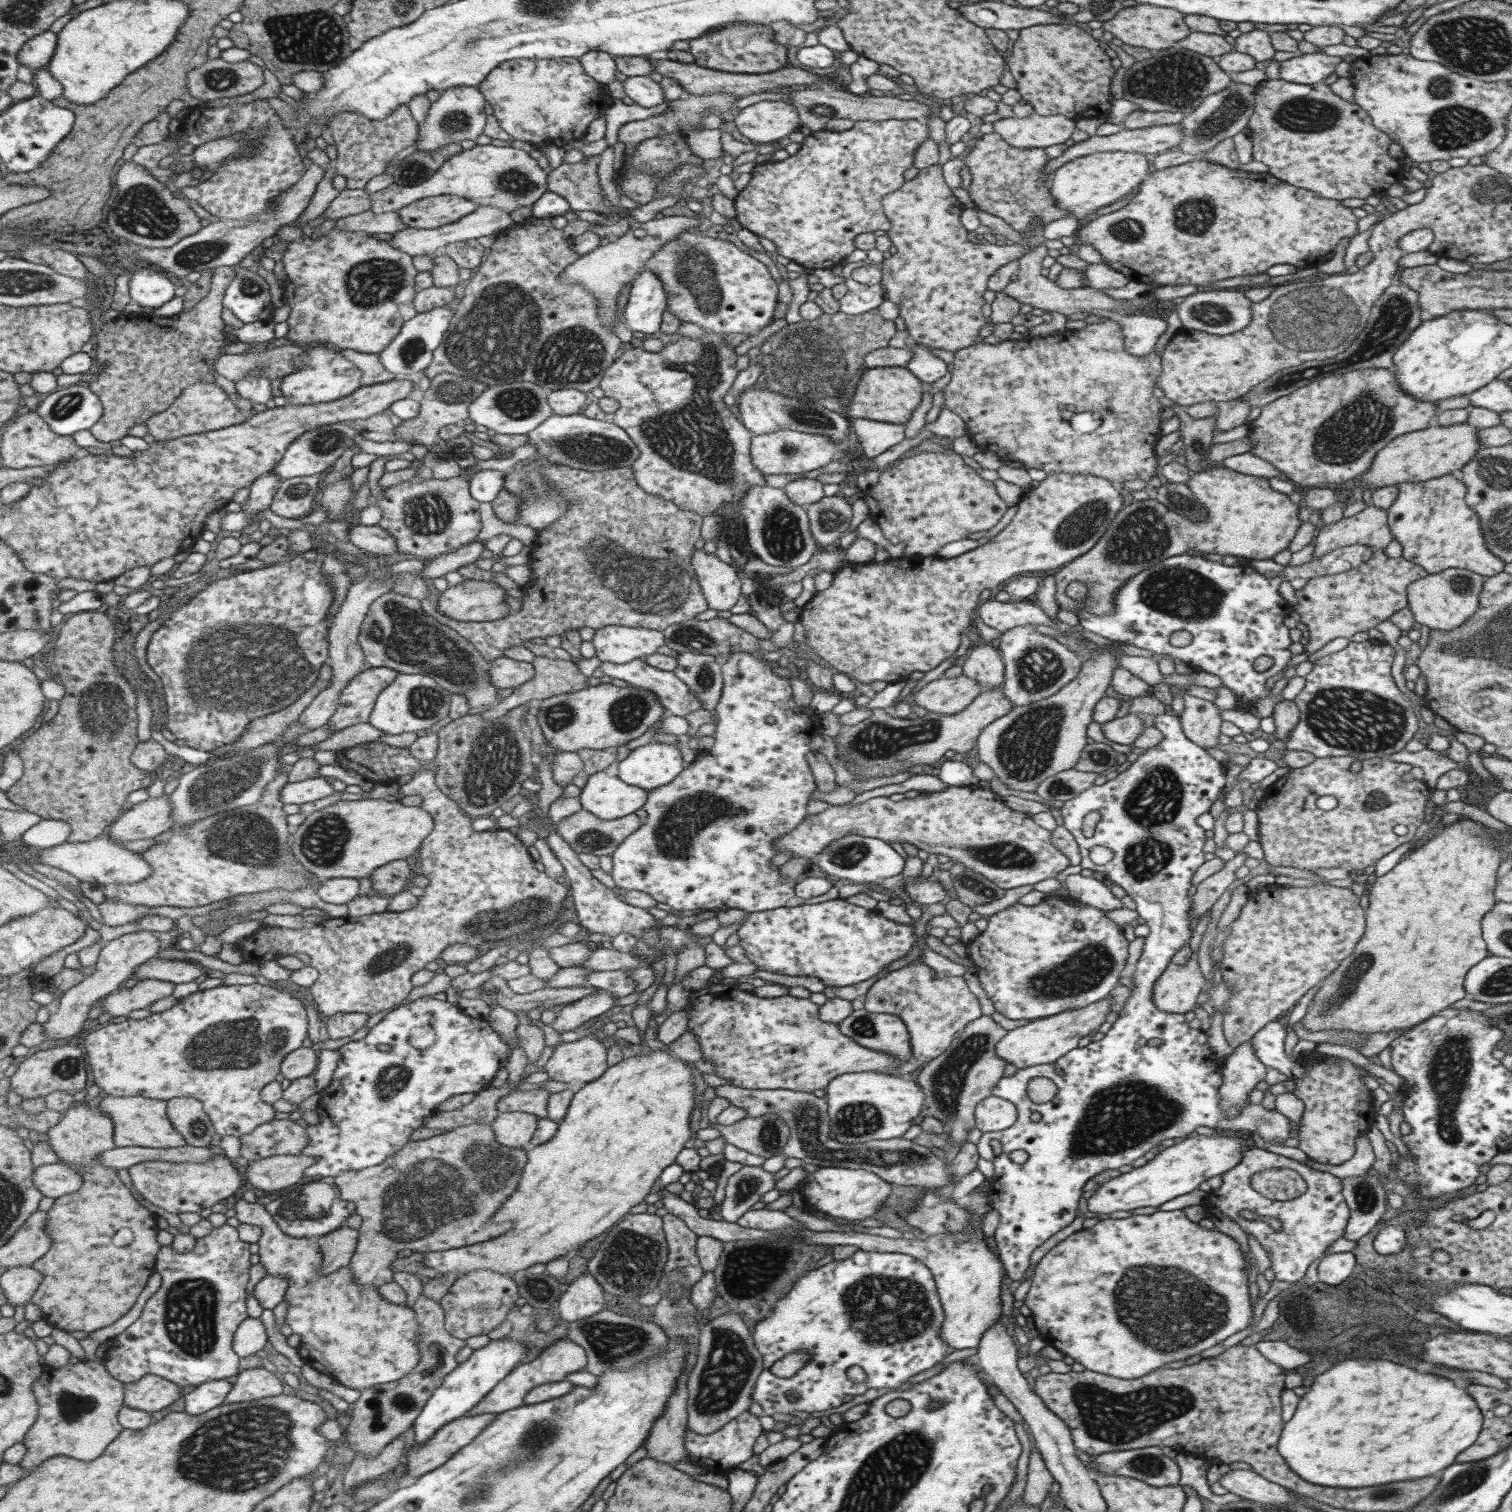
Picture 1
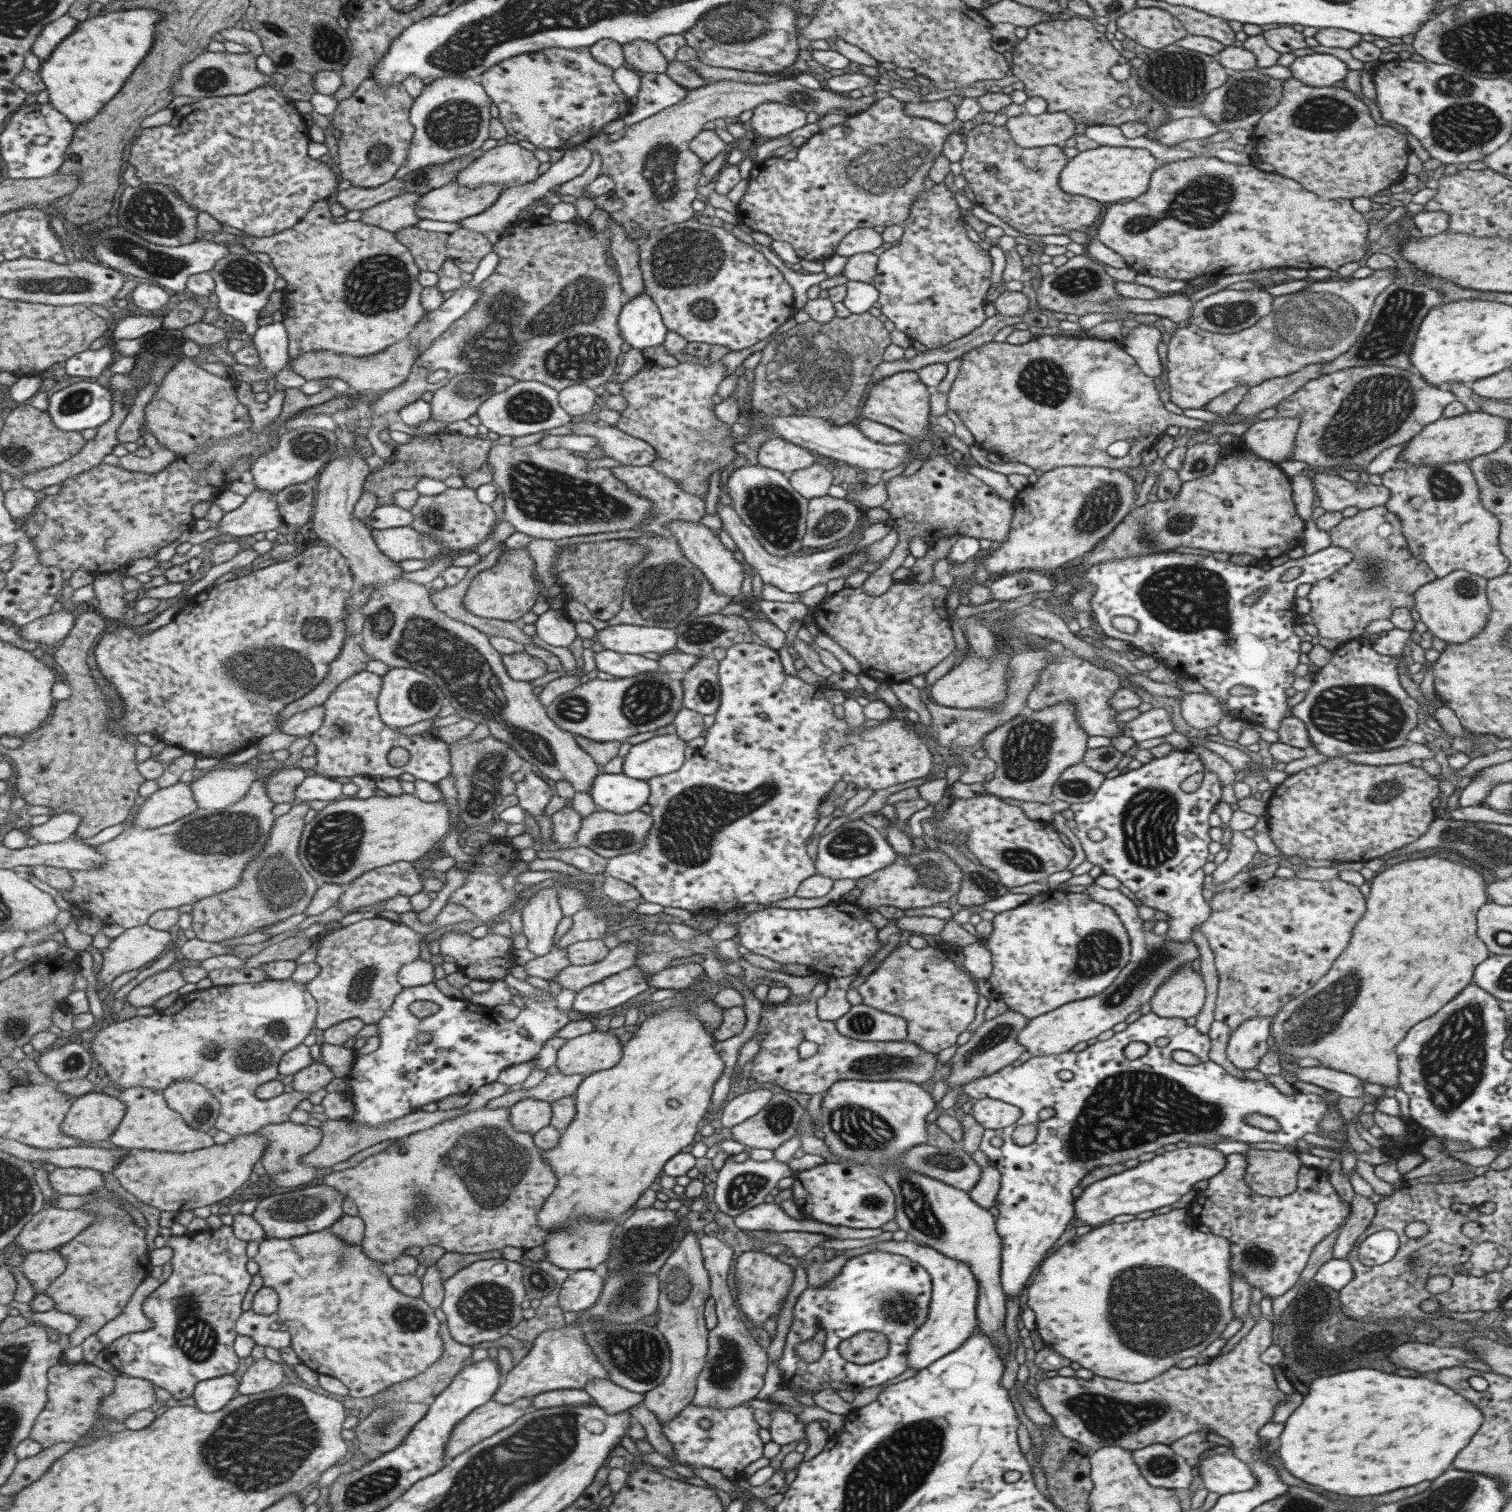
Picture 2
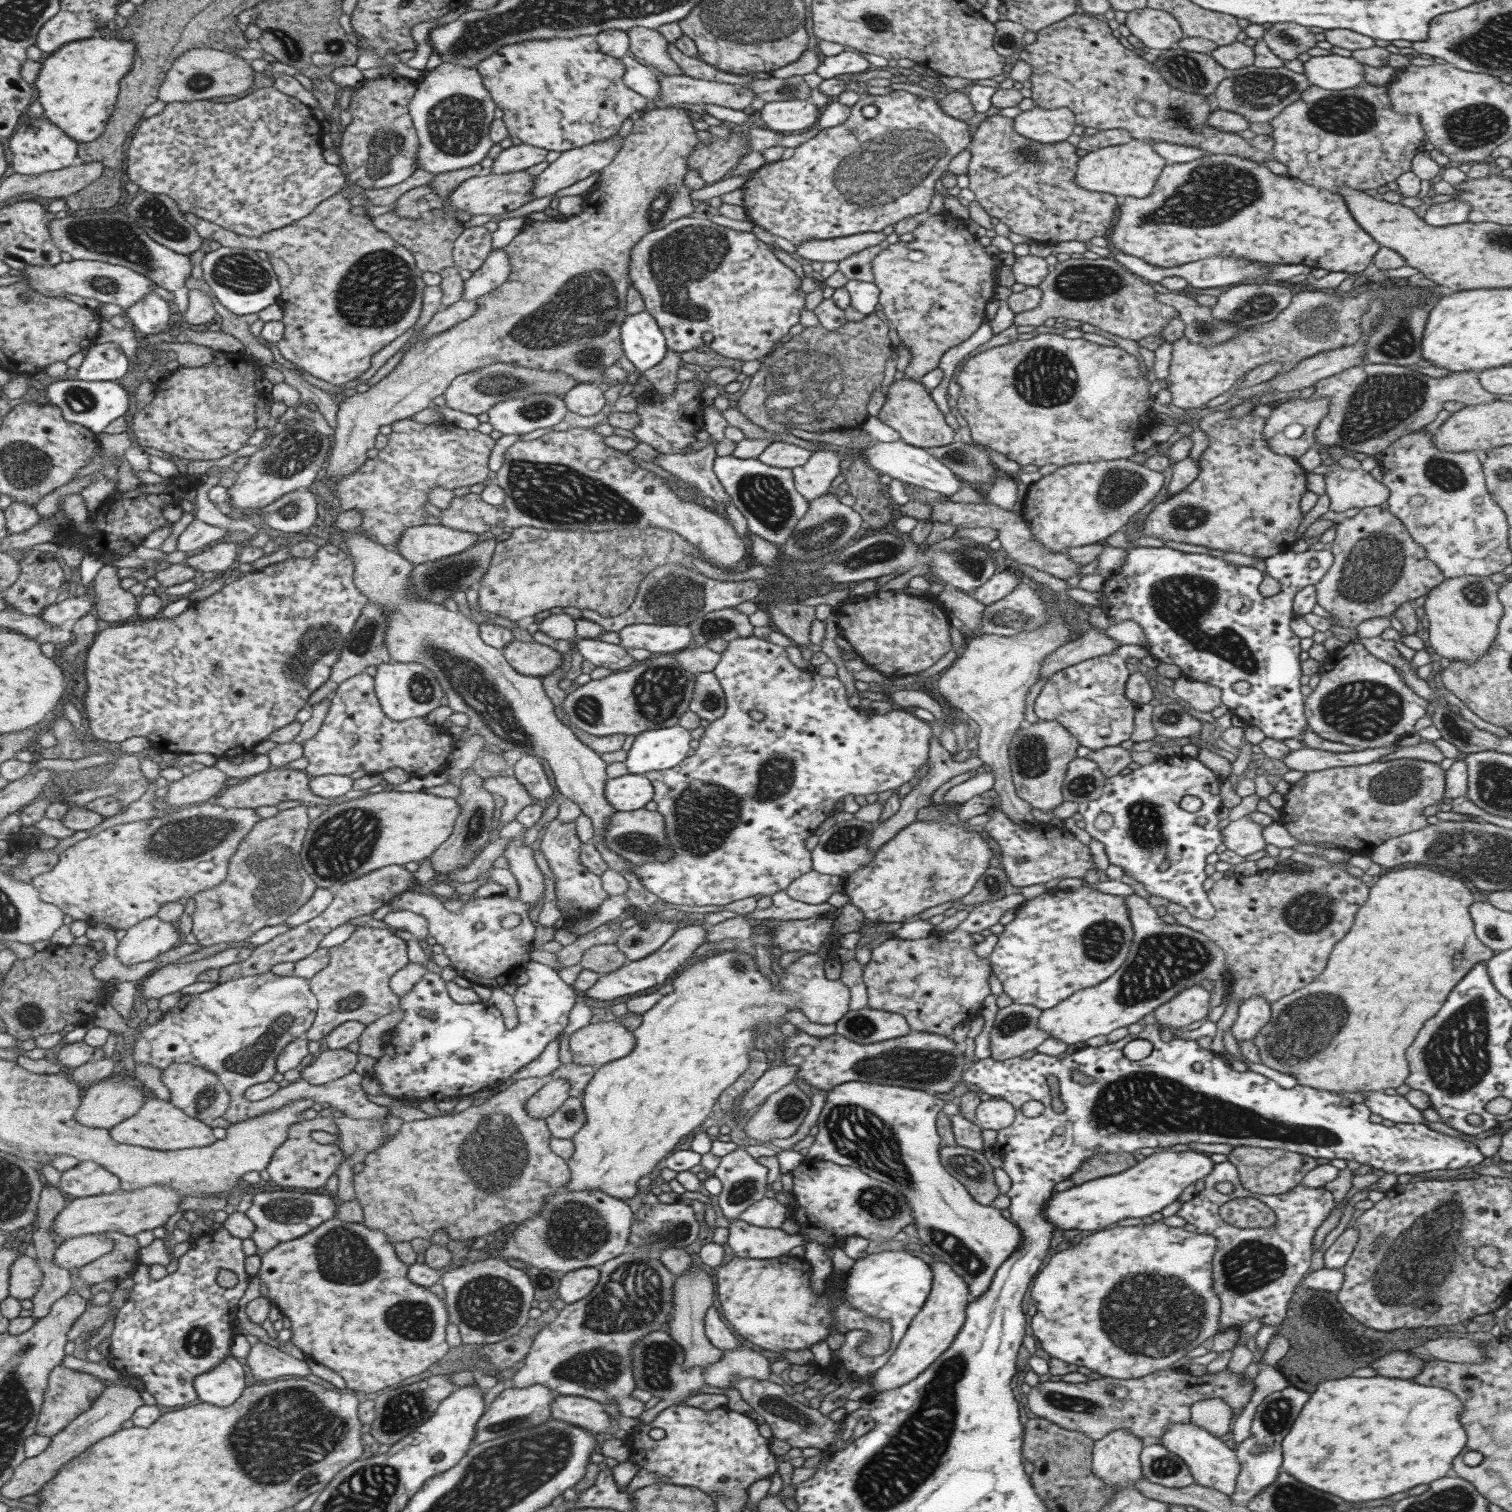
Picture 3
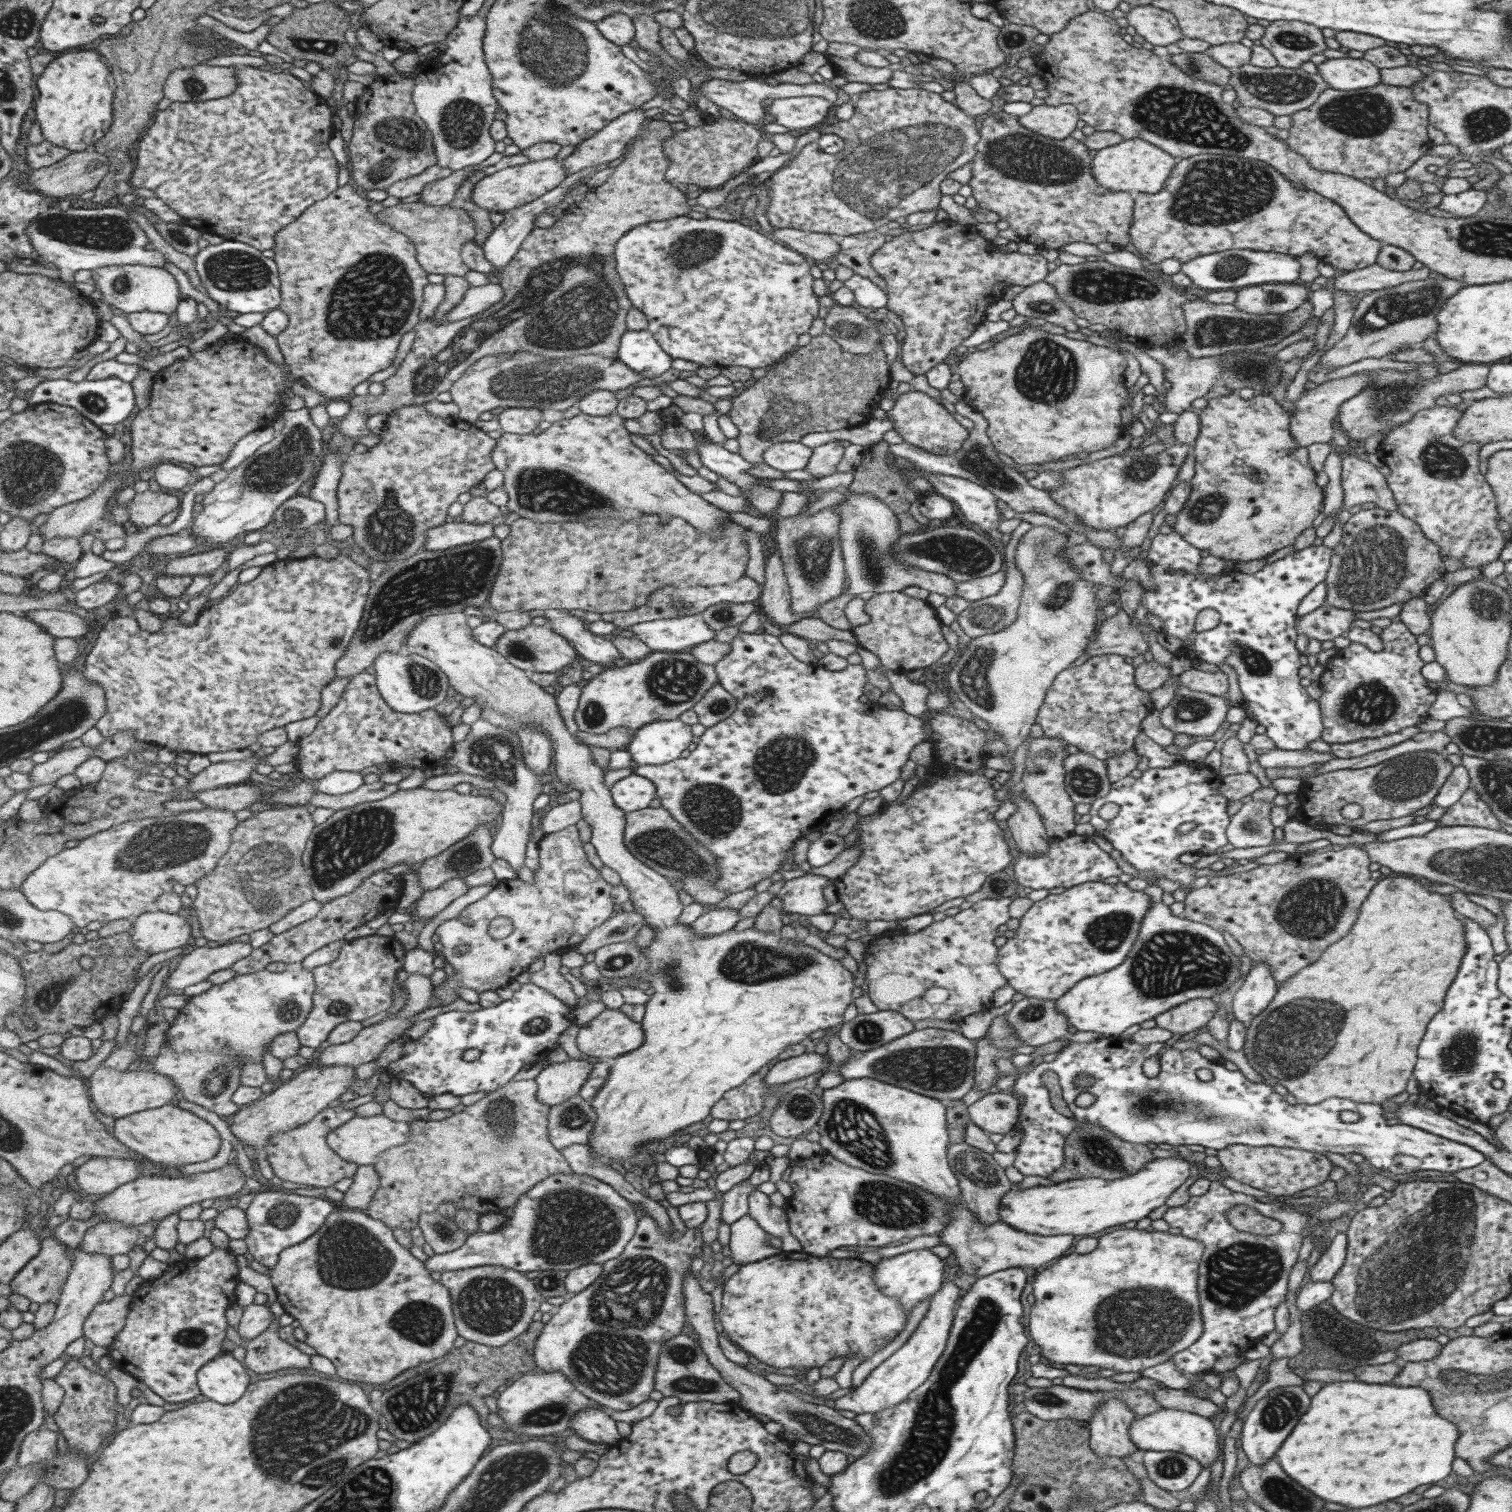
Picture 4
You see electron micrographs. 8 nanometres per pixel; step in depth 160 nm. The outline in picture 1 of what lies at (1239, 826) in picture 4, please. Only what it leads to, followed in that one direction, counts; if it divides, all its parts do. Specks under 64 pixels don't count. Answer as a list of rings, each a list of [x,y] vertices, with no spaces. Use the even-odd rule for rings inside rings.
[[[1242,850],[1235,852],[1233,859],[1225,861],[1223,869],[1207,876],[1196,885],[1195,893],[1190,896],[1192,907],[1188,912],[1192,916],[1193,922],[1210,910],[1211,906],[1215,904],[1215,900],[1235,879],[1233,872],[1243,865],[1245,857],[1247,856]]]

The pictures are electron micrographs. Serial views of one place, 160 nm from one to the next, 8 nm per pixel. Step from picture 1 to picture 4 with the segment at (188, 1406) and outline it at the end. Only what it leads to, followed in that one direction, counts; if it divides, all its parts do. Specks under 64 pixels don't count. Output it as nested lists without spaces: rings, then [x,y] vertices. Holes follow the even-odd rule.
[[[233,1350],[222,1351],[215,1360],[201,1368],[198,1375],[198,1384],[202,1394],[208,1399],[214,1400],[219,1404],[233,1404],[244,1398],[244,1394],[251,1384],[251,1376],[247,1374],[247,1366],[235,1358]]]

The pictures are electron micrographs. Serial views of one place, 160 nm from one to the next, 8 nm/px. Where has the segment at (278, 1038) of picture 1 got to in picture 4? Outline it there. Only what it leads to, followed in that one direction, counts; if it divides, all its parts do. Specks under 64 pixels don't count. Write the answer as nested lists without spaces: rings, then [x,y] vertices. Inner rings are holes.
[[[308,967],[300,970],[269,972],[265,969],[253,974],[237,975],[229,982],[213,985],[207,992],[190,997],[179,1010],[180,1015],[165,1035],[179,1053],[197,1050],[218,1052],[230,1046],[246,1063],[242,1068],[241,1084],[263,1086],[269,1082],[263,1060],[265,1051],[280,1034],[297,1032],[312,1011],[316,996],[316,977]]]

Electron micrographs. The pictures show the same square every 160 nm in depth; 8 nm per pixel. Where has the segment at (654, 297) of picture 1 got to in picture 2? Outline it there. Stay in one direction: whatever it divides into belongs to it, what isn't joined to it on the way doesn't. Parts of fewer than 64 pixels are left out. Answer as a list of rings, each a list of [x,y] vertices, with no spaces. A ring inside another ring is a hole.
[[[644,290],[626,303],[623,302],[617,329],[622,341],[641,352],[644,348],[663,345],[668,332],[657,305]]]

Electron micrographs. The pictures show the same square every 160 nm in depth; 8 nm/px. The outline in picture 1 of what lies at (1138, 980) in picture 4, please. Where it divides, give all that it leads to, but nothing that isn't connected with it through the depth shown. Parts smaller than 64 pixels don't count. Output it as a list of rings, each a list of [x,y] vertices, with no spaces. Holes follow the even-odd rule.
[[[1079,873],[1069,874],[1065,876],[1063,888],[1068,891],[1070,899],[1076,899],[1103,912],[1122,907],[1109,888],[1093,877],[1081,876]],[[1108,995],[1083,1008],[1066,1010],[1013,1028],[994,1044],[994,1055],[1002,1058],[1007,1064],[1013,1064],[1017,1069],[1055,1062],[1066,1052],[1075,1048],[1082,1036],[1087,1035],[1091,1030],[1097,1030],[1104,1022],[1105,1014],[1109,1012],[1109,1003]]]

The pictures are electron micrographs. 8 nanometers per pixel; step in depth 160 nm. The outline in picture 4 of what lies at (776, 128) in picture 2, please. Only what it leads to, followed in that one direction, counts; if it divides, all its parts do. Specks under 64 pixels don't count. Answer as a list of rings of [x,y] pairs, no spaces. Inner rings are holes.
[[[818,96],[773,99],[771,104],[764,108],[777,124],[789,130],[815,127],[833,110],[831,101]]]

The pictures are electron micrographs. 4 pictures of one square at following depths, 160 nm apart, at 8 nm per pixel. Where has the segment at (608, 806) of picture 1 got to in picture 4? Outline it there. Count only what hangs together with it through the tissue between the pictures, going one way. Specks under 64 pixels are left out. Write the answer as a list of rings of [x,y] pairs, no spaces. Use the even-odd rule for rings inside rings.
[[[634,773],[614,782],[608,789],[613,804],[624,813],[647,808],[655,796],[653,783]]]

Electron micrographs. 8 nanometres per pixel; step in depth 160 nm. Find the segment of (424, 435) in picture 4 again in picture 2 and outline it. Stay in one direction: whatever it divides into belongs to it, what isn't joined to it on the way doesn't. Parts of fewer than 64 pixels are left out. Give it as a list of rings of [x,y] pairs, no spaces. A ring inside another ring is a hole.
[[[449,432],[424,438],[415,436],[411,441],[401,445],[391,444],[393,445],[392,455],[384,461],[380,470],[369,472],[363,486],[362,493],[372,492],[376,496],[376,506],[393,504],[391,494],[397,490],[414,488],[414,484],[422,477],[445,481],[449,476],[462,478],[472,470],[481,468],[487,460],[487,451],[495,441]]]

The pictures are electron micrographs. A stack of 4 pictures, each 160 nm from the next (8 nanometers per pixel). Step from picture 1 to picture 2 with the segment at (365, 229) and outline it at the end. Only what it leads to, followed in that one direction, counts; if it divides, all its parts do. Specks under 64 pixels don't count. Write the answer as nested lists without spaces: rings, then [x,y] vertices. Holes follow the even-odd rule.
[[[403,192],[399,196],[361,211],[359,221],[395,234],[395,231],[413,227],[421,220],[415,215],[414,210],[419,198],[421,198],[419,193]]]

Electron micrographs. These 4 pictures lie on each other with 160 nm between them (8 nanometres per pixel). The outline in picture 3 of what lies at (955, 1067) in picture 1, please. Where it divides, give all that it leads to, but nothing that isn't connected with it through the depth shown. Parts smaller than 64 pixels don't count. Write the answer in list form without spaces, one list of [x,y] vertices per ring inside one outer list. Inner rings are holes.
[[[1011,1003],[999,1008],[988,1034],[989,1058],[1007,1060],[1033,1050],[1048,1038],[1037,1026],[1042,1010],[1030,1004]]]

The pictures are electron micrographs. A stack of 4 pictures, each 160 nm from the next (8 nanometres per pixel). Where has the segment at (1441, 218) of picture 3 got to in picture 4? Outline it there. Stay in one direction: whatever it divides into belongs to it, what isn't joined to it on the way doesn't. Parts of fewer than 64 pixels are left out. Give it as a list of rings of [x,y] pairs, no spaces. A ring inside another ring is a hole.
[[[1469,189],[1458,194],[1443,195],[1439,209],[1449,212],[1451,218],[1469,218],[1477,212],[1482,212],[1482,207],[1488,205],[1491,192]]]

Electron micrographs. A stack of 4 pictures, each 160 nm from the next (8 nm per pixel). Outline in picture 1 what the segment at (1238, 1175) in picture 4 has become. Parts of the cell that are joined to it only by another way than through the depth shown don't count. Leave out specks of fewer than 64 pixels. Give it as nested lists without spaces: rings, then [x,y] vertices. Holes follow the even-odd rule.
[[[1277,1168],[1255,1172],[1250,1177],[1250,1188],[1269,1200],[1286,1201],[1305,1193],[1305,1182],[1298,1172]]]

